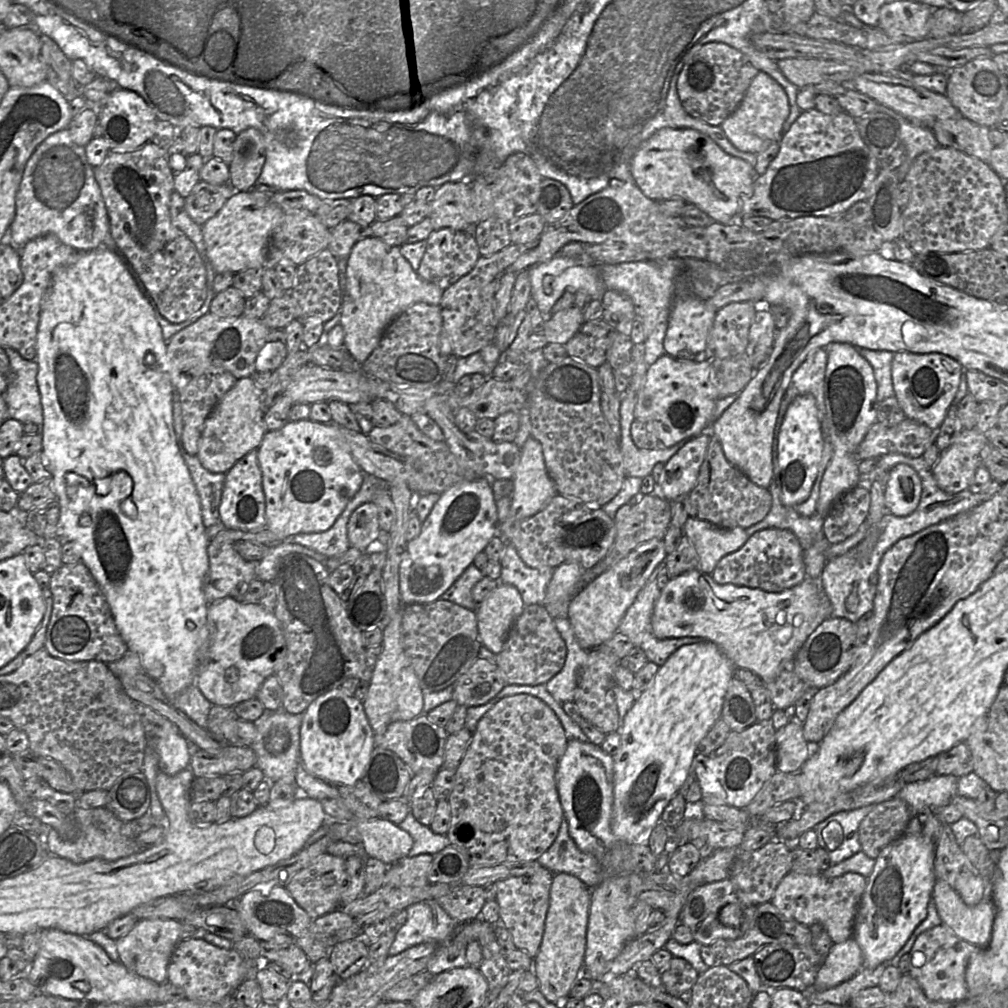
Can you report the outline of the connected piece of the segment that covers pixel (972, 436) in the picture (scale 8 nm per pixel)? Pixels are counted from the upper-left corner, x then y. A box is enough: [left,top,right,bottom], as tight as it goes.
[932,429,989,494]

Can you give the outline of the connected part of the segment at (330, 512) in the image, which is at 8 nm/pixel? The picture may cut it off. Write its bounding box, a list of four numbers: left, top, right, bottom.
[257,418,365,541]

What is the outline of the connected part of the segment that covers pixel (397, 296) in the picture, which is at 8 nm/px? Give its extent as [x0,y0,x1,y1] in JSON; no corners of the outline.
[339,236,444,364]

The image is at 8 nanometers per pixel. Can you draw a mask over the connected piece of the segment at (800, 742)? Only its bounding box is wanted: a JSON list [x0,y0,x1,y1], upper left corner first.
[775,719,811,773]

